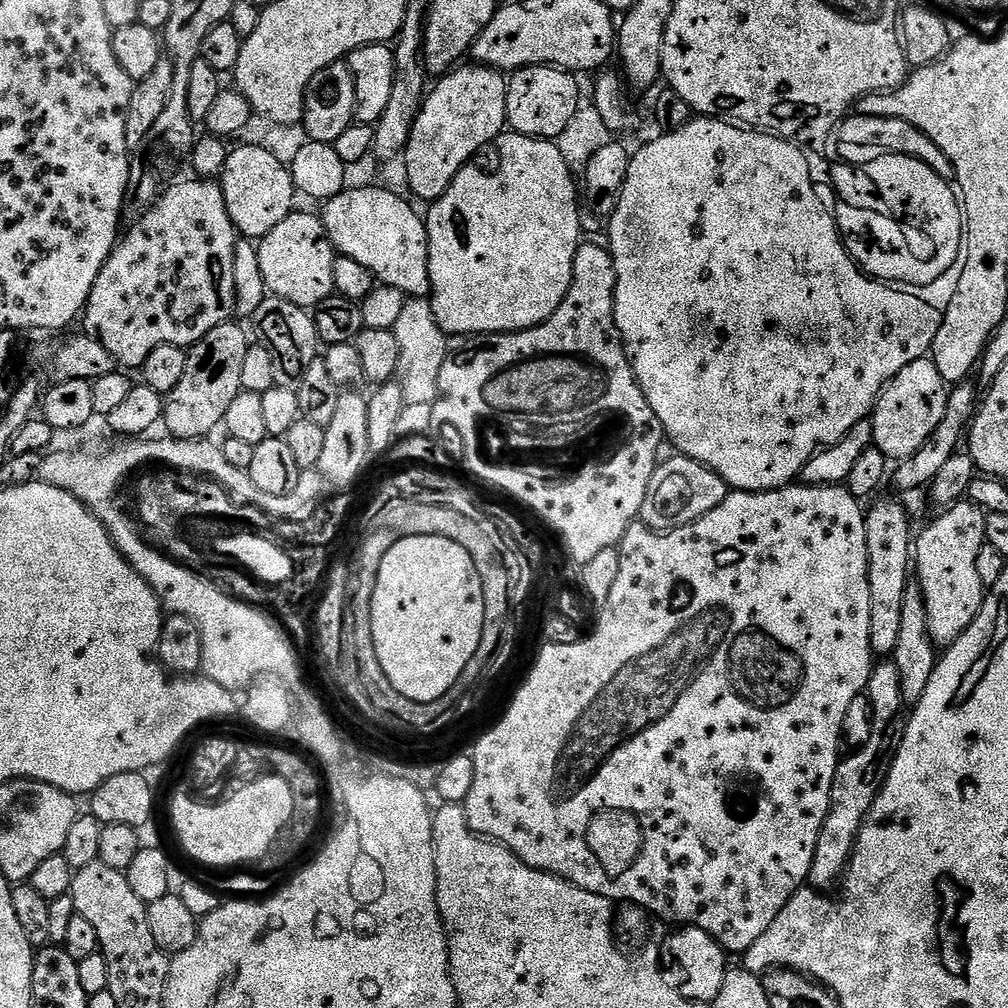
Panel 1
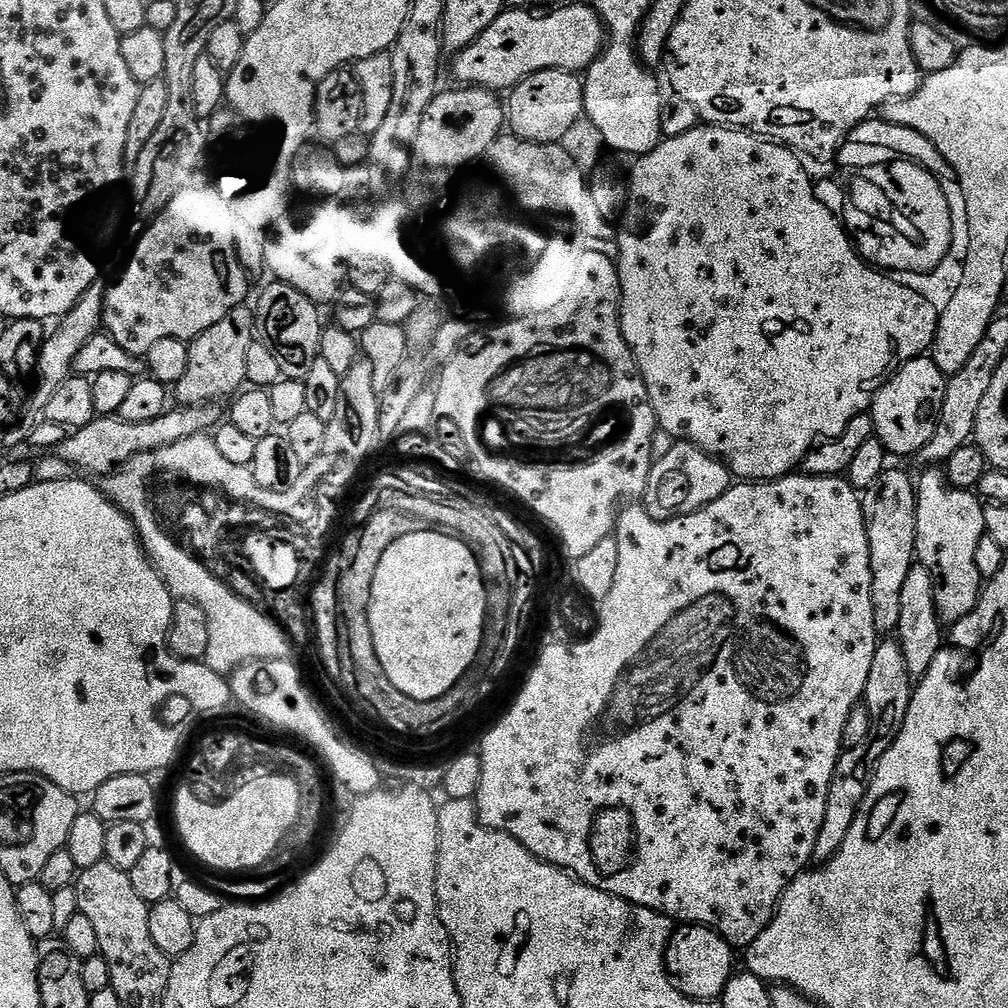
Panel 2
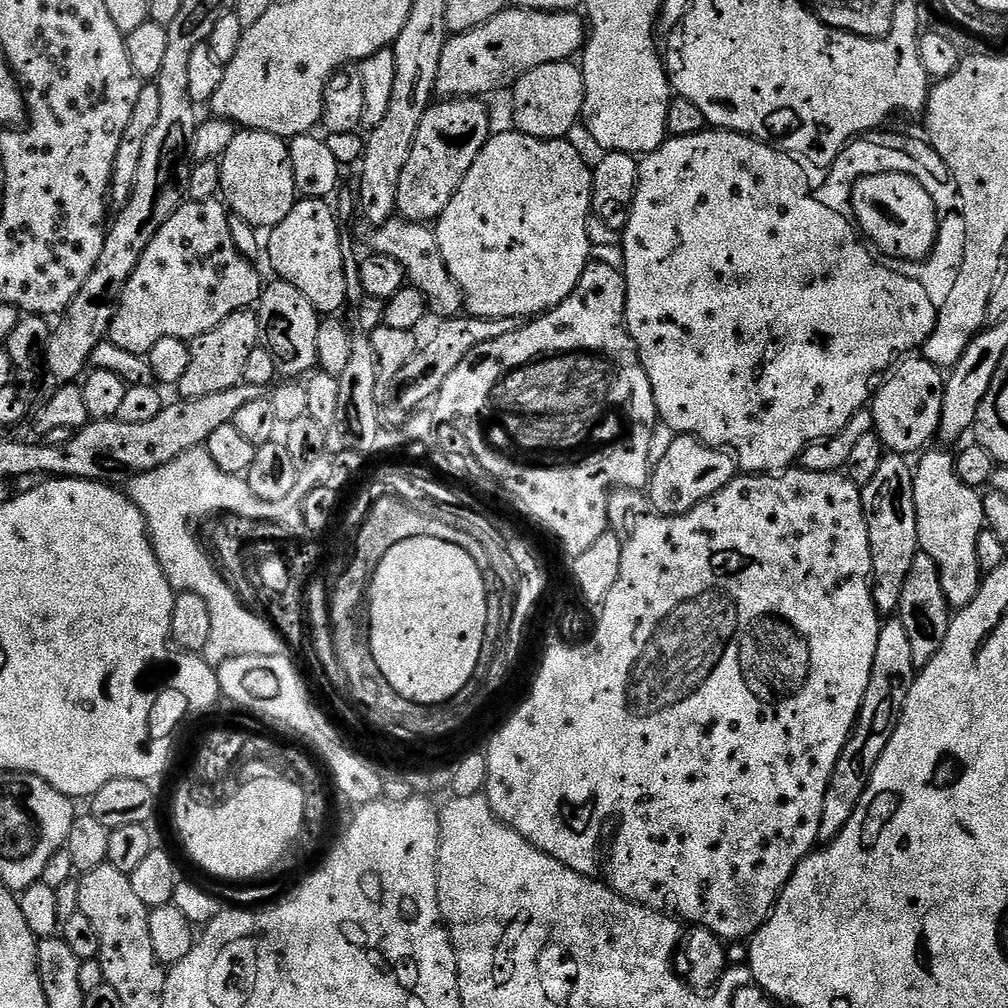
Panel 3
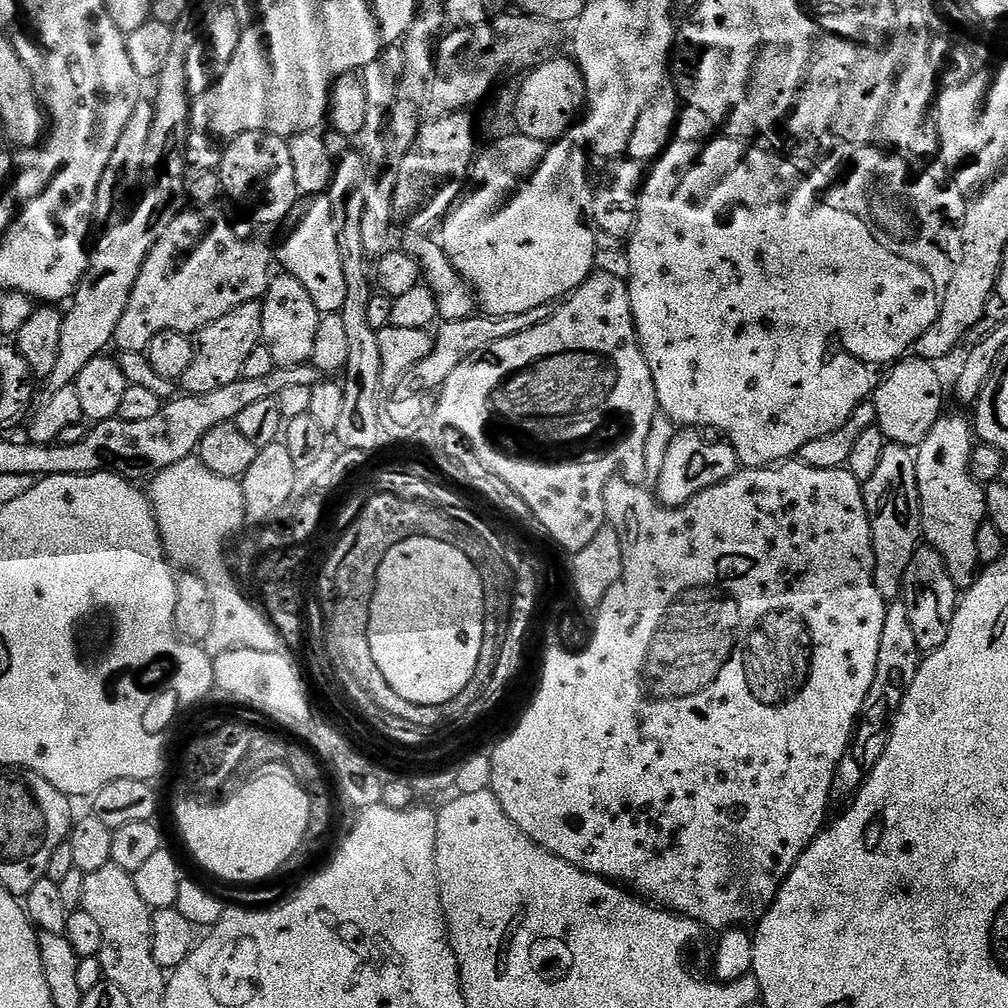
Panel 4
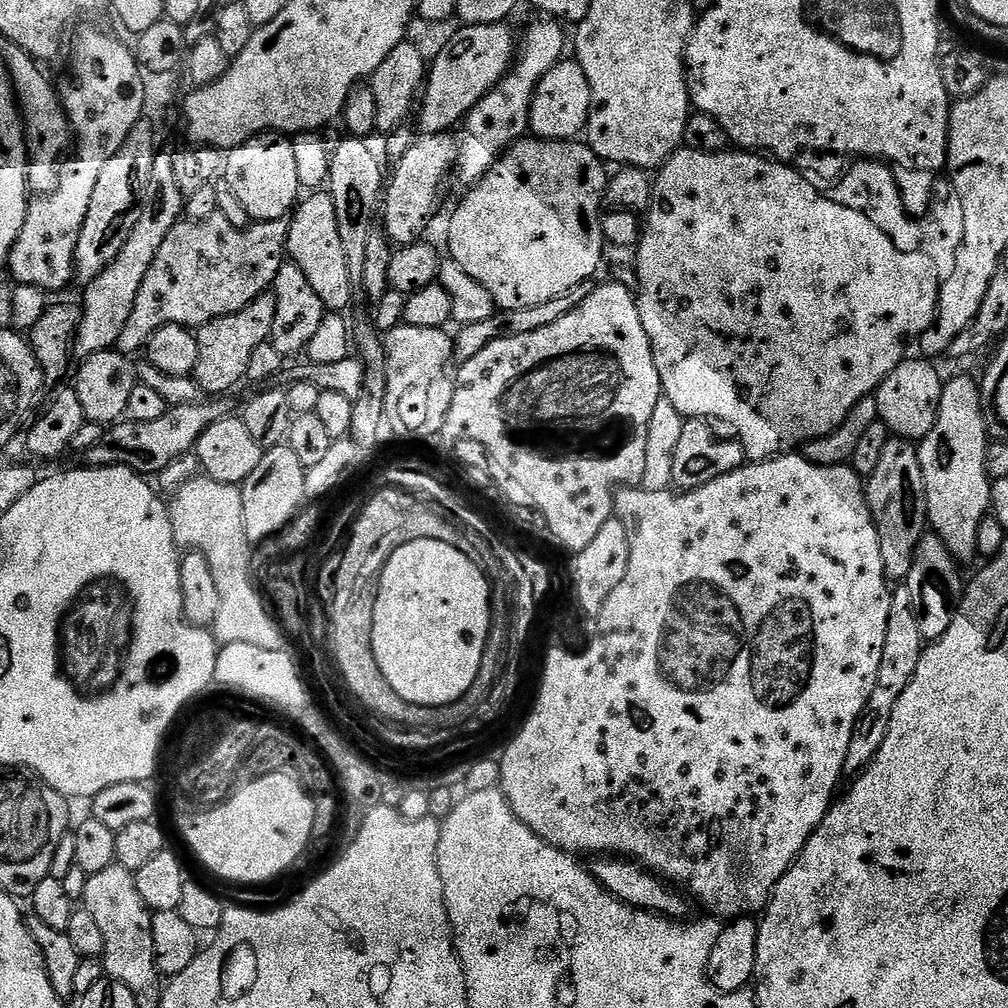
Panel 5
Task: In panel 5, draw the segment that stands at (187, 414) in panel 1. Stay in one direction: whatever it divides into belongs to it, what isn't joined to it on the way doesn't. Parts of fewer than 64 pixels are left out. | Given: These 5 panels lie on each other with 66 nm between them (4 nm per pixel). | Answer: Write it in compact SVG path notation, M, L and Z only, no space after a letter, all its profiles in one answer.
M272 294L260 296L250 302L242 310L234 314L226 314L222 318L214 318L201 328L195 329L198 342L198 366L194 373L196 385L201 393L212 398L220 398L223 392L228 392L241 379L247 377L250 358L257 346L269 343L274 326L274 310L276 297Z

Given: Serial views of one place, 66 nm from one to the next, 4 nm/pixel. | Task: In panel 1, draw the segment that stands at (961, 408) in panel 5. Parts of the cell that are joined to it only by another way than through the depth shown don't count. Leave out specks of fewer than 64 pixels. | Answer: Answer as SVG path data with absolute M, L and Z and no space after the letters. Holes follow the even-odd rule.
M971 502L945 507L937 520L919 529L914 540L914 576L926 604L928 633L937 649L947 649L982 610L986 589L978 578L978 550L986 542L984 509ZM917 576L917 577L916 577Z

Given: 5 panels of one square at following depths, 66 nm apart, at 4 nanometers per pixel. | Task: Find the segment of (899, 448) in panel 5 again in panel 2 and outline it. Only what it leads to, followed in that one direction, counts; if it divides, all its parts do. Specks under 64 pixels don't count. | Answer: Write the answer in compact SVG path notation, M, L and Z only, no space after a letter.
M885 470L882 478L878 478L878 482L874 482L874 486L870 486L870 490L863 493L862 503L864 506L864 525L866 526L866 538L870 542L870 574L872 575L872 601L874 602L874 622L876 623L877 633L892 634L896 632L898 626L898 618L902 618L902 585L906 582L906 574L910 574L912 565L917 563L916 558L916 484L904 472L892 472L893 470Z

